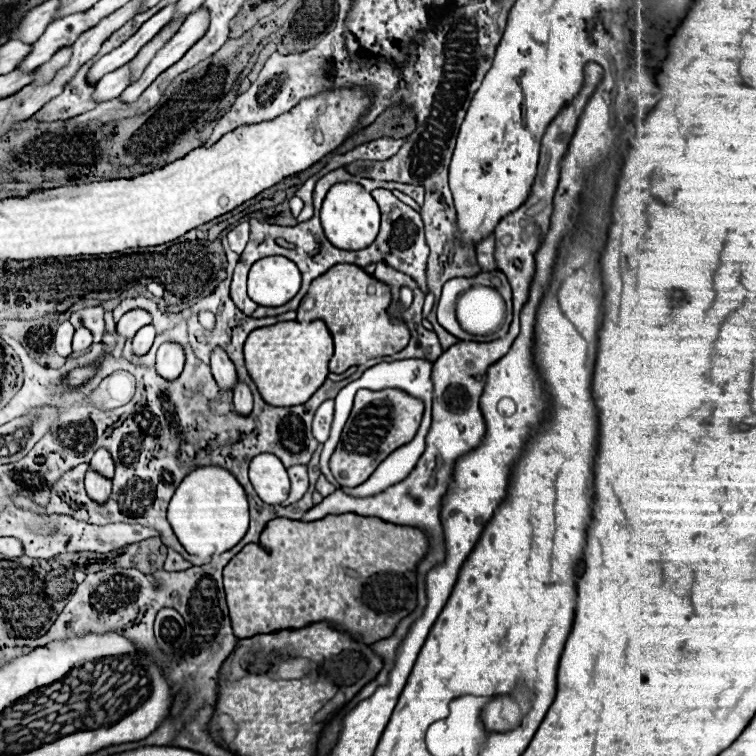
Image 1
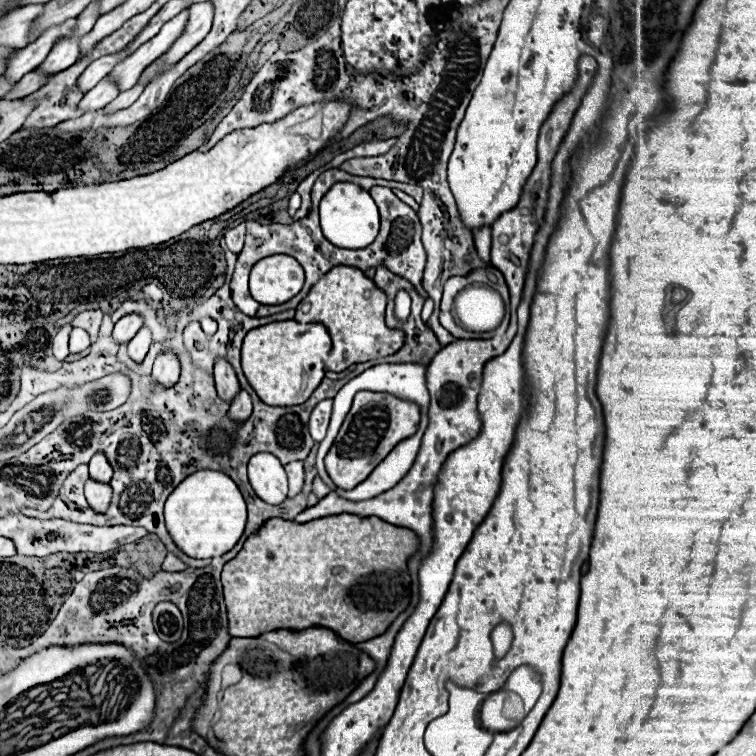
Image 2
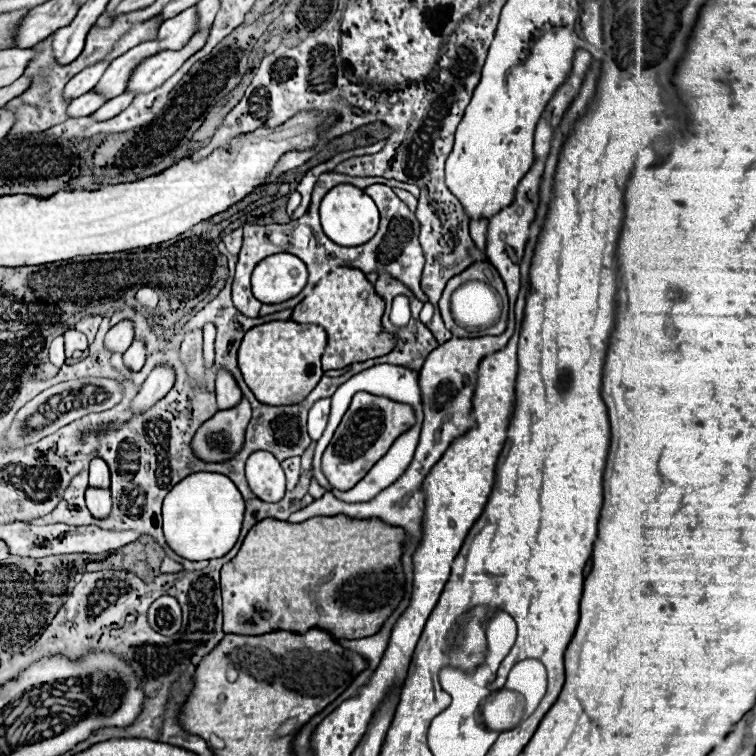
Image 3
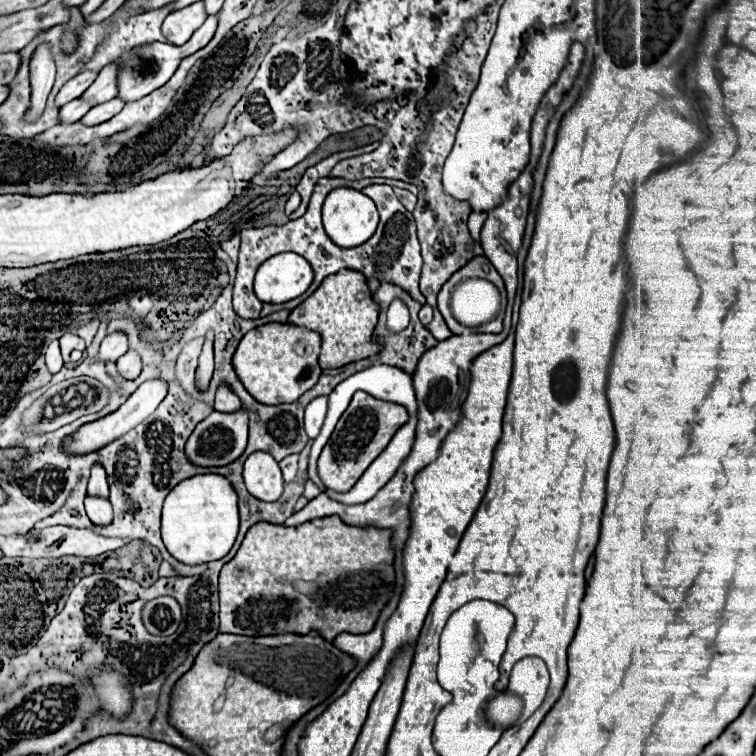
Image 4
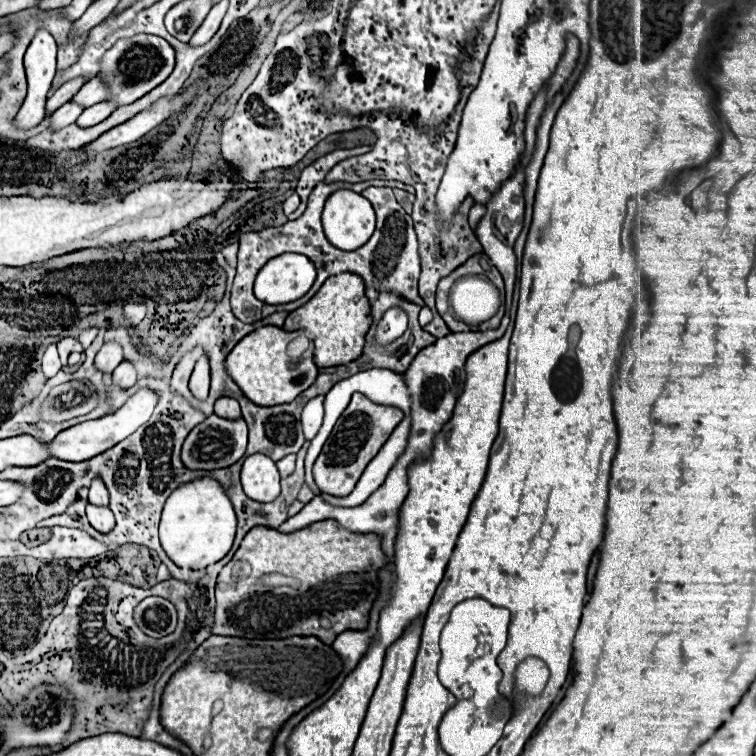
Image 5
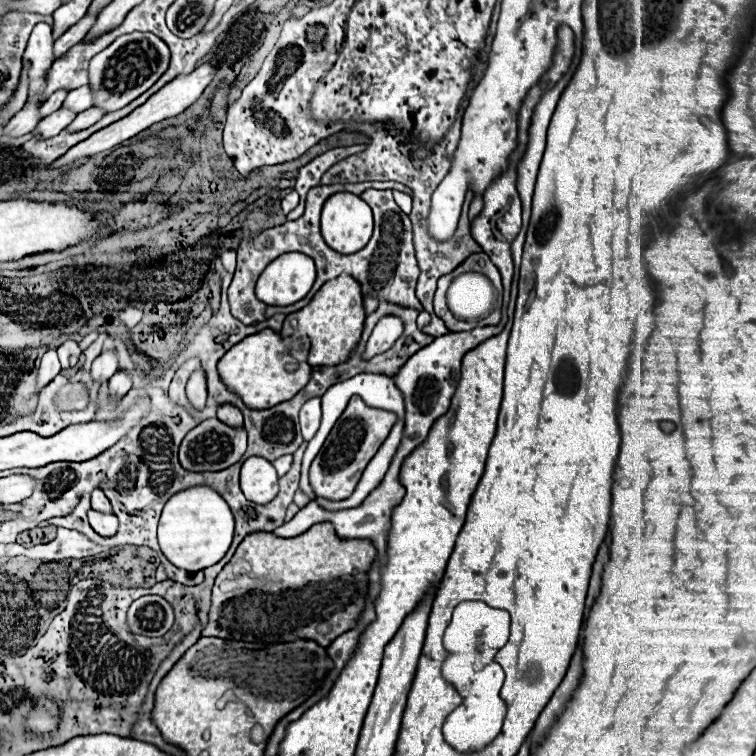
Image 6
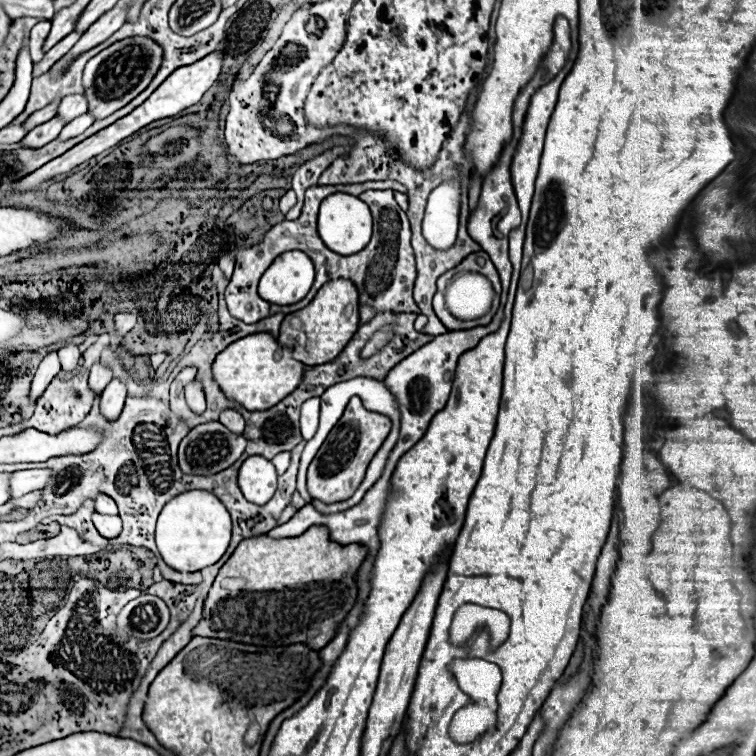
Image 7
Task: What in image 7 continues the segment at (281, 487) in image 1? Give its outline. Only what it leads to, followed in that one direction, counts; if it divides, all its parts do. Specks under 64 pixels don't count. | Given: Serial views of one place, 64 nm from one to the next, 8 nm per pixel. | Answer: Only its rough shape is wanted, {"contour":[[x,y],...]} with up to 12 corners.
{"contour":[[250,456],[238,484],[246,500],[266,504],[276,492],[270,460]]}

